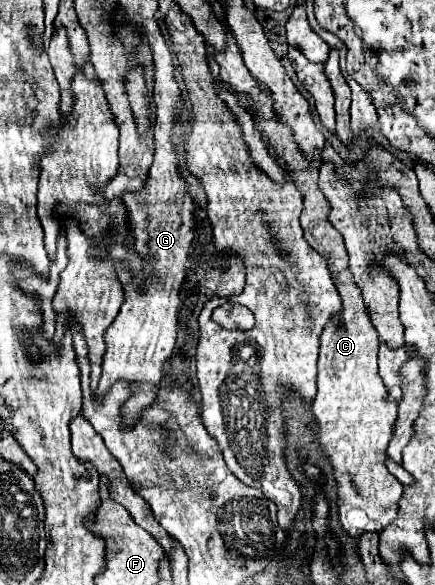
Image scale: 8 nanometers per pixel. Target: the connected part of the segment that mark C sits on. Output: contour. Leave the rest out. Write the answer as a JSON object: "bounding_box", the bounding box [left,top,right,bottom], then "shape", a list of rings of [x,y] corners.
{"bounding_box":[207,26,403,538],"shape":[[[227,26],[227,46],[223,50],[217,50],[215,46],[207,44],[207,54],[219,64],[219,76],[227,84],[231,84],[235,90],[243,90],[245,94],[251,94],[255,98],[255,110],[263,114],[263,122],[255,122],[255,128],[271,138],[271,144],[279,148],[283,158],[287,158],[287,166],[291,170],[291,178],[295,180],[299,192],[303,194],[303,212],[301,212],[301,226],[305,232],[307,242],[315,246],[315,250],[327,260],[331,278],[339,290],[343,312],[339,320],[343,324],[327,324],[323,328],[321,350],[319,350],[319,362],[317,362],[317,396],[313,402],[313,416],[317,422],[317,434],[319,442],[323,446],[323,452],[329,456],[333,468],[335,468],[335,480],[339,488],[339,518],[343,524],[343,530],[349,532],[353,538],[359,538],[363,532],[383,532],[385,526],[395,518],[397,502],[403,494],[401,482],[389,474],[385,466],[387,458],[387,444],[393,436],[393,424],[397,418],[397,404],[387,400],[387,388],[383,386],[383,380],[377,372],[377,330],[369,320],[367,306],[363,306],[363,296],[359,294],[359,286],[355,286],[355,280],[349,272],[347,262],[347,250],[343,236],[331,226],[329,222],[329,202],[323,196],[317,176],[321,168],[321,154],[319,150],[311,154],[309,158],[299,150],[299,144],[295,142],[295,136],[289,126],[281,124],[277,120],[277,114],[273,110],[273,98],[267,94],[269,90],[263,88],[255,78],[251,78],[251,72],[247,70],[239,44],[233,36],[233,32]]]}

